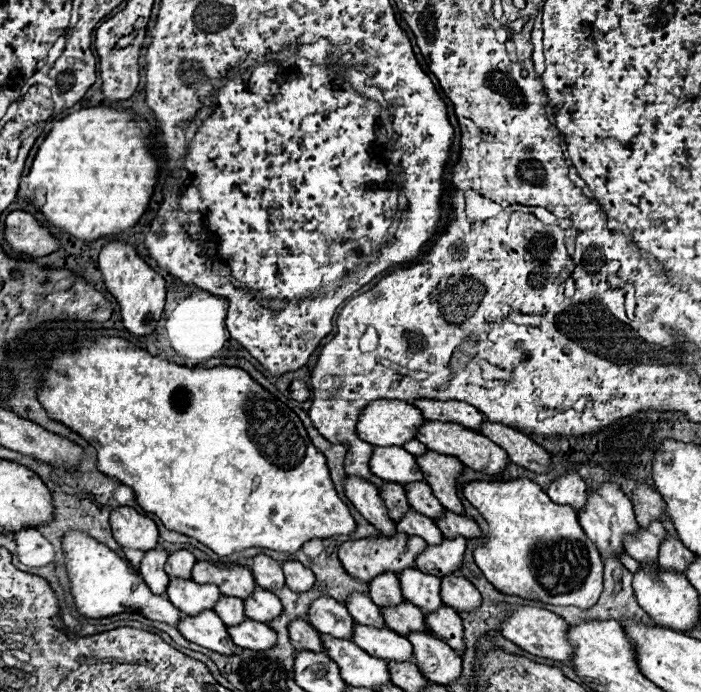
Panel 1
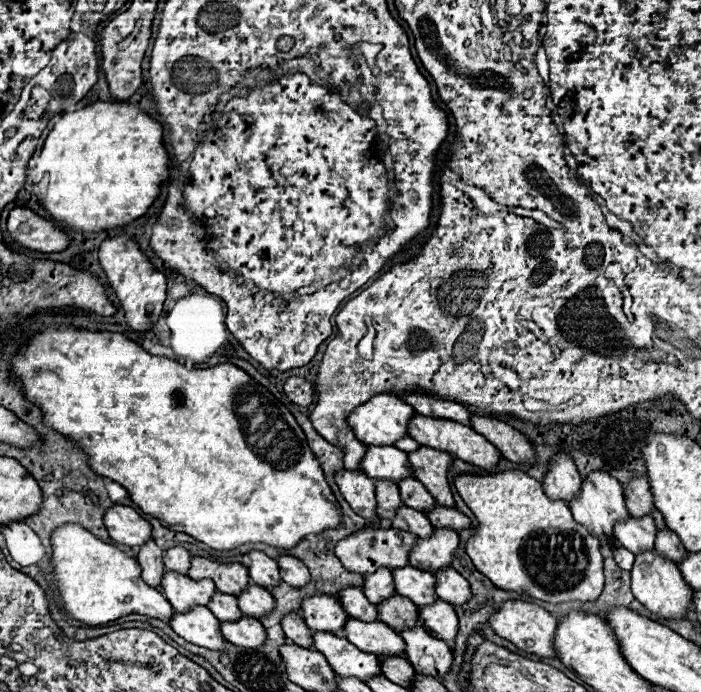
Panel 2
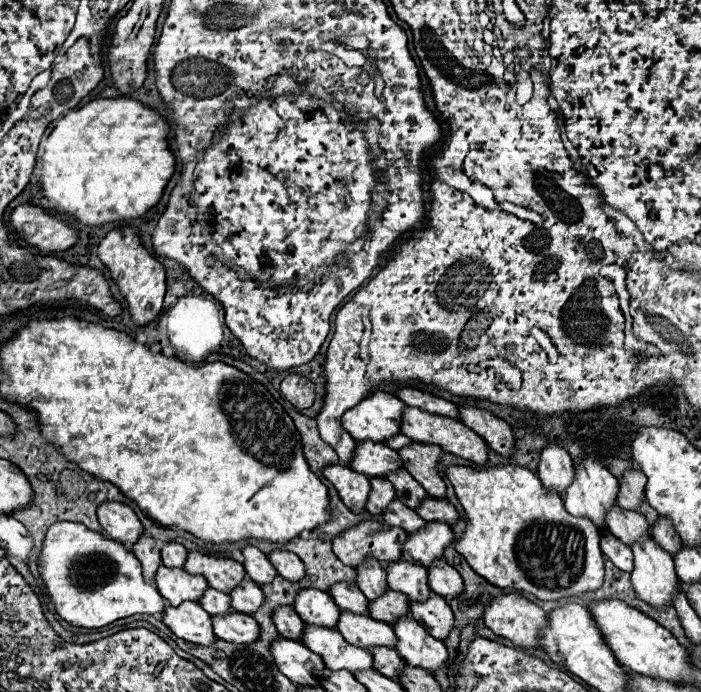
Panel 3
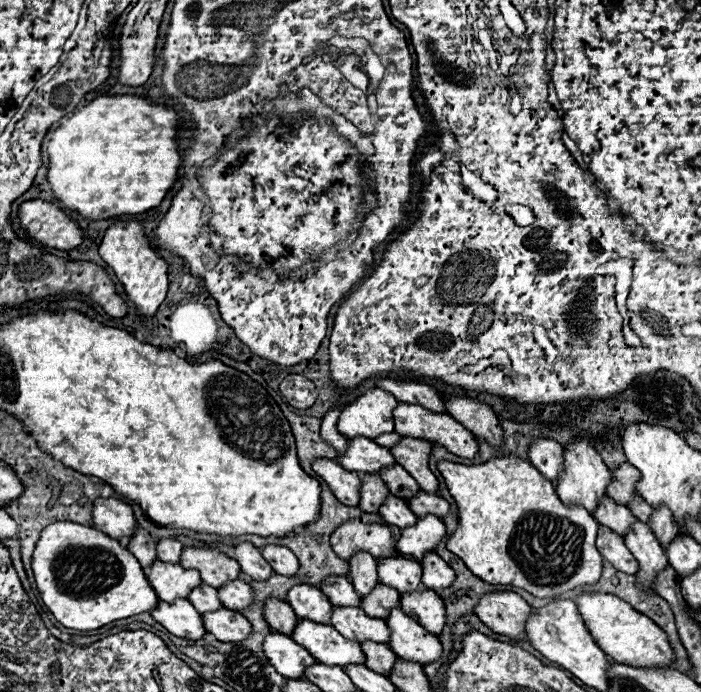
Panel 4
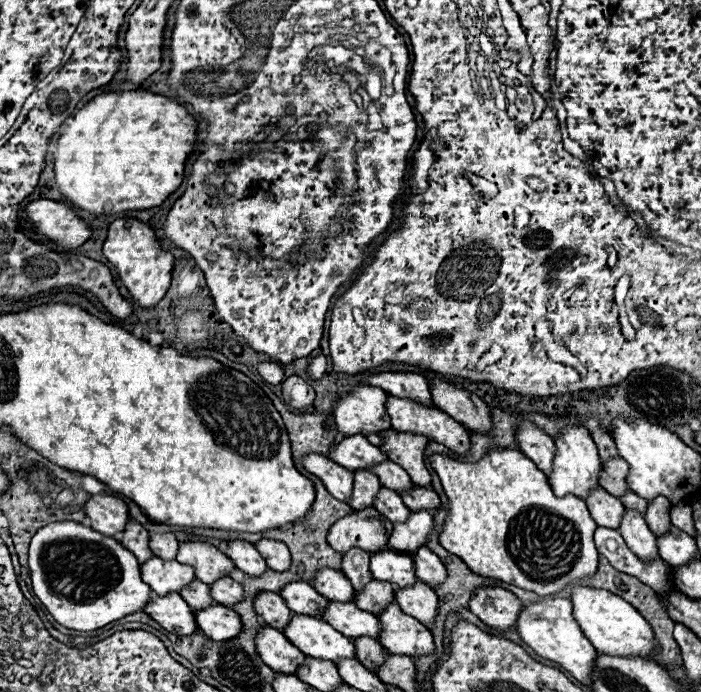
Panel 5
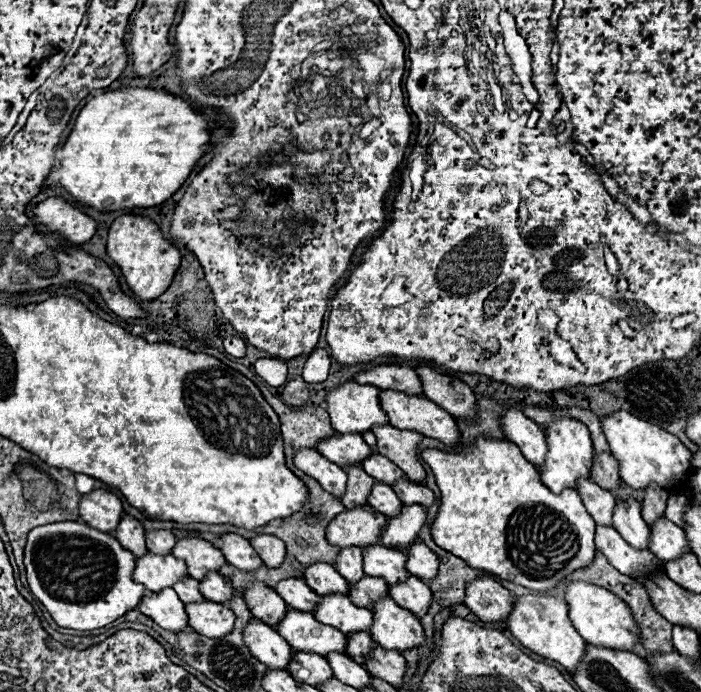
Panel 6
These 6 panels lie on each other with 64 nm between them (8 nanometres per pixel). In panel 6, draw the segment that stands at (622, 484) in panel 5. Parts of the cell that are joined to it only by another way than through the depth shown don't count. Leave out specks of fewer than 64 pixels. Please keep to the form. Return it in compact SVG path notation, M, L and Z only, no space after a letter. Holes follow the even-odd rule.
M594 452L592 468L590 468L590 480L596 482L604 490L618 490L620 488L620 474L618 474L618 462L606 454L606 452Z

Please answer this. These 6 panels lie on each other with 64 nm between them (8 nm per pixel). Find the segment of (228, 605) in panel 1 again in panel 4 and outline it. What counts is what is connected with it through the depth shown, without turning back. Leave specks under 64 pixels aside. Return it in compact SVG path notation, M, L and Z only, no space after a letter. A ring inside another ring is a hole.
M200 584L198 588L192 588L186 598L194 604L194 608L198 612L208 612L208 610L212 612L212 610L222 608L222 602L218 600L216 588L210 588L208 584Z

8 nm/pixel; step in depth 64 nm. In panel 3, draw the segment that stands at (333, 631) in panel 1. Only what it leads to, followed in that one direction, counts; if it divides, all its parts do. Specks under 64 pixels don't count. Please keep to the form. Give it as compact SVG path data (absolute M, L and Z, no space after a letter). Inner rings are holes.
M302 588L296 592L294 610L306 624L324 628L334 628L340 616L340 608L334 604L334 600L326 592L314 588Z

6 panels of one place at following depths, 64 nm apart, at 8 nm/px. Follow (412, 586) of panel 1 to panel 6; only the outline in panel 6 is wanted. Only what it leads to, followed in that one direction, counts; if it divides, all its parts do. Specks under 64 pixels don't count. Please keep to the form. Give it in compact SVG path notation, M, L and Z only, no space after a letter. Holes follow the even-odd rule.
M370 544L370 546L364 546L362 550L364 550L362 564L368 576L384 578L388 584L398 584L410 576L404 568L404 562L406 562L404 552L382 544Z

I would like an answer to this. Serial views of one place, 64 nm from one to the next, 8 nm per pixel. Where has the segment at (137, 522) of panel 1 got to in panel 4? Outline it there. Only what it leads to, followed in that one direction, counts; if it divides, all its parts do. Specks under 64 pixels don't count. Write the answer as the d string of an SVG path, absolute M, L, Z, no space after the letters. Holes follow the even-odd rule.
M96 498L92 502L92 520L94 528L110 538L130 538L136 528L132 508L116 498Z

